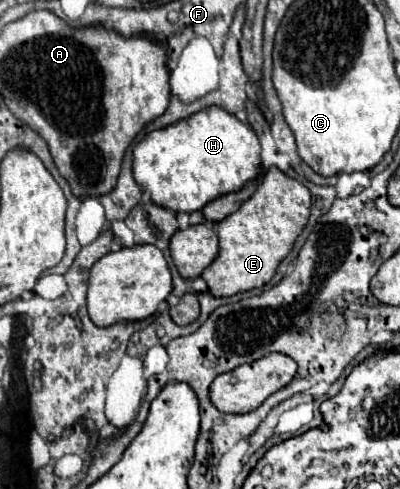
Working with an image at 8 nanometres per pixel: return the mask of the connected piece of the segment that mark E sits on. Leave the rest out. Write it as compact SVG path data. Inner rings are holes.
M277 167L265 171L259 187L223 223L217 223L219 255L203 271L203 279L213 297L231 297L267 285L277 273L279 263L289 255L297 237L303 233L311 209L311 193L297 179L287 177Z

